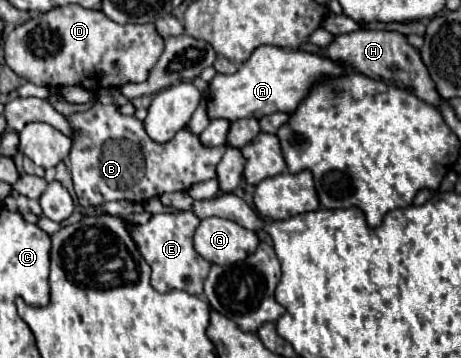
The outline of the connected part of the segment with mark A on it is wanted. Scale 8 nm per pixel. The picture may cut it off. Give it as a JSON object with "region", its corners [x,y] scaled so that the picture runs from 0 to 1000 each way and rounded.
{"region":[[[562,128],[536,173],[501,212],[466,207],[466,218],[445,246],[449,274],[449,324],[458,335],[484,330],[497,341],[523,330],[566,330],[597,313],[631,318],[644,291],[666,268],[679,223],[696,212],[731,212],[744,201],[744,184],[692,156],[653,140],[614,140],[601,128]]]}

